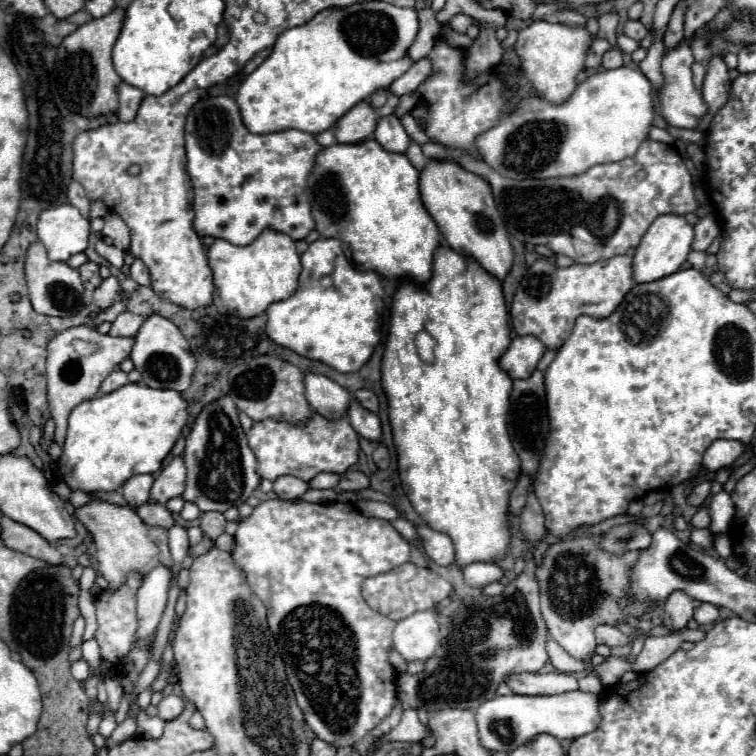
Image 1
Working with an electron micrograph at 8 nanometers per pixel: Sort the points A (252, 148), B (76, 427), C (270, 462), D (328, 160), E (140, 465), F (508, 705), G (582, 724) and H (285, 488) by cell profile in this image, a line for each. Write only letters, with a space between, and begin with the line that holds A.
A
B E
C
D
F G
H

